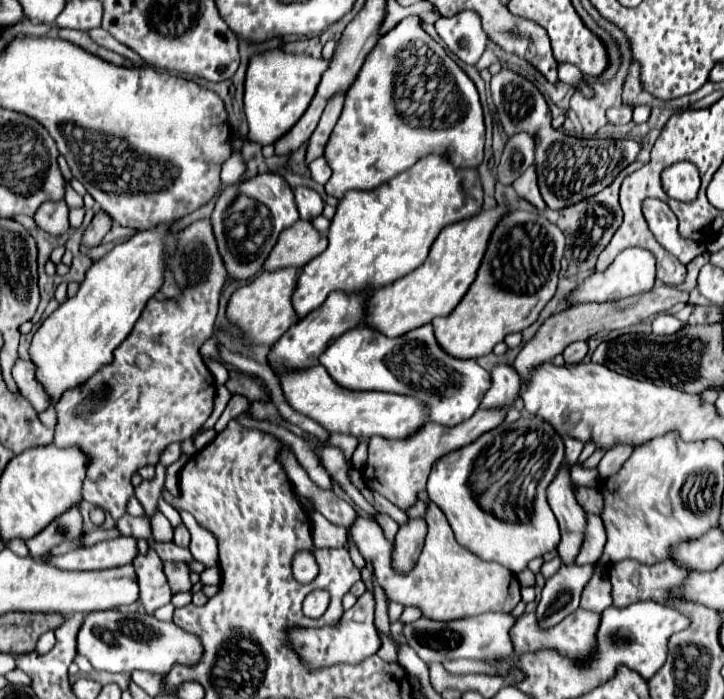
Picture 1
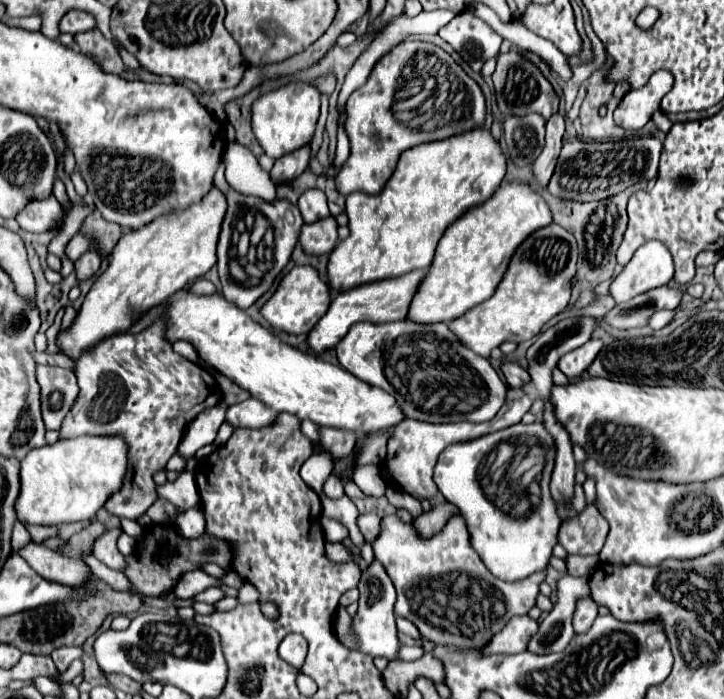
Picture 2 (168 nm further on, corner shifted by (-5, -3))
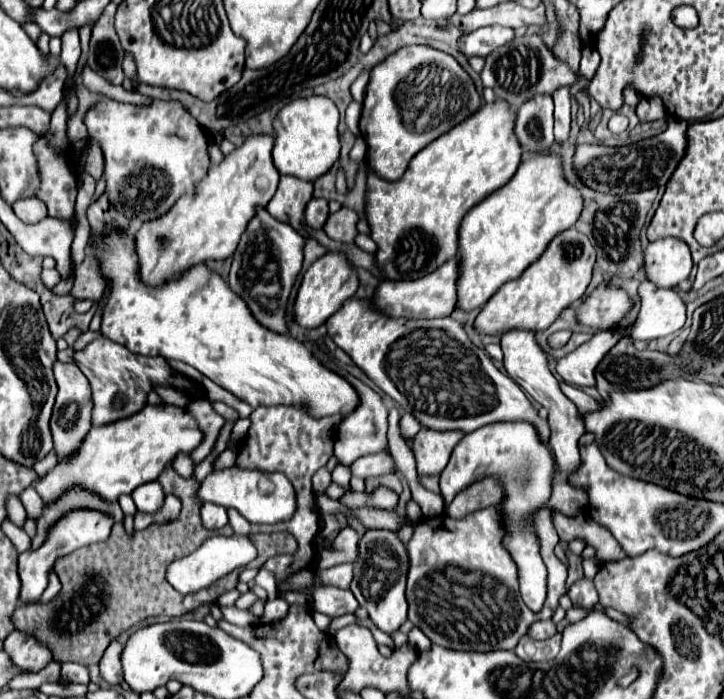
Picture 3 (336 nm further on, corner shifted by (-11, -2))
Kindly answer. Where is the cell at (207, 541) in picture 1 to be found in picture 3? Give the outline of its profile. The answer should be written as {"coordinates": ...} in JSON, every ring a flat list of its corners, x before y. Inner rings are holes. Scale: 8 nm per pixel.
{"coordinates":[[155,480,155,482,147,482,147,484,141,484,139,488,135,488,131,492,131,498,135,500,135,506,139,512,155,514,163,506,165,492,163,492,161,484]]}

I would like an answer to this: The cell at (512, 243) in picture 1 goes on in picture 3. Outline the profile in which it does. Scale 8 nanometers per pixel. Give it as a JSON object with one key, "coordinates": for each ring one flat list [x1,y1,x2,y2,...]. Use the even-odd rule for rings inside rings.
{"coordinates":[[575,228,557,234,537,262,533,262,519,278,507,282,495,292,495,296,489,298,475,318,475,330,483,336,503,336,515,328,531,330,535,334,547,330,567,306,585,294,585,288,591,282,593,264,595,248,587,236]]}

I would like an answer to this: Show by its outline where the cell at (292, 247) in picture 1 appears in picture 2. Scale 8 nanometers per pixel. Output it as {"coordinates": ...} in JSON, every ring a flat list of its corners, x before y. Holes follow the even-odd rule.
{"coordinates":[[325,217,313,225,303,225,301,245,309,255,331,253,337,245,337,221,335,217]]}

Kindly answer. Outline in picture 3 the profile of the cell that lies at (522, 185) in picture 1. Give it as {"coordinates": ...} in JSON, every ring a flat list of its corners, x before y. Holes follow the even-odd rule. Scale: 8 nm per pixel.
{"coordinates":[[563,88,553,94,555,100,555,142,565,142,571,128,571,96,569,88]]}

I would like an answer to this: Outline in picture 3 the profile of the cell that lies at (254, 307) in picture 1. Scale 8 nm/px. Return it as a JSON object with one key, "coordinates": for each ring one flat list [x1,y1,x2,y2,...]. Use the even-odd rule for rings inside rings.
{"coordinates":[[327,252,319,260,315,260,309,270,303,274,299,292,295,296,293,304,293,320,301,328,319,328,327,322,331,314,335,314,347,298,351,298,357,290,357,274,347,262,347,258,341,252]]}

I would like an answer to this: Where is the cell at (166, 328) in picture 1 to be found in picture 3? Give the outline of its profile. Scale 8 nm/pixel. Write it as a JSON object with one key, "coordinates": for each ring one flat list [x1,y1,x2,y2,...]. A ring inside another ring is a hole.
{"coordinates":[[97,338,85,346,85,350,75,352,75,364,81,368,81,372,87,376,93,392,93,426,105,426,123,418,129,418,137,412,141,412,147,406,147,396,153,390,153,386,169,386,179,392,185,392,191,398,203,398,203,388,187,378,185,374,177,372,169,366,167,358,141,358,139,354,129,352,125,346,109,340,109,338]]}

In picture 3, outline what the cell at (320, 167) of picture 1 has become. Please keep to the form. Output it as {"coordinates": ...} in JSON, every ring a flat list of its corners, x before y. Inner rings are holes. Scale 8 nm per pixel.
{"coordinates":[[352,101,349,106,347,106,347,114,345,114,345,124,347,128,351,130,353,136,359,136,359,120,361,117,361,104,356,101]]}

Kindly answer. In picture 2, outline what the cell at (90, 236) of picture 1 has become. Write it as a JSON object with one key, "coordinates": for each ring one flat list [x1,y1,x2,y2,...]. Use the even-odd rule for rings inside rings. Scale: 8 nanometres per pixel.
{"coordinates":[[89,251,85,253,83,257,79,257,75,261,75,273,77,273,77,281,85,281,85,279,91,279,97,275,101,267,101,257,95,253,95,251]]}

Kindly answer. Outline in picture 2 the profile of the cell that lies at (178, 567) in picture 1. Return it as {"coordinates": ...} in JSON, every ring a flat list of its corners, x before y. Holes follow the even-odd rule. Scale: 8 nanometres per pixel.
{"coordinates":[[211,587,211,589,205,589,203,593,199,593,195,599,197,599,197,601,203,601,203,603,217,603,217,601,221,601,223,597,225,597,225,593,223,593,221,589]]}

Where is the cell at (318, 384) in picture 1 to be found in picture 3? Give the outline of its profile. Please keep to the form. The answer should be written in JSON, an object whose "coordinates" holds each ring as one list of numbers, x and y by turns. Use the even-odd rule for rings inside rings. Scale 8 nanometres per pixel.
{"coordinates":[[111,230,95,242,95,250,95,256,99,256,101,260,103,276,113,286,111,296,103,308,101,324,103,336,111,338,113,342,127,346,135,354,165,356,169,360,187,362,237,398,251,404,253,408,295,406,303,408,313,418,335,414,345,418,359,406,359,394,347,378,319,362,319,358,311,354,311,350,305,348,303,342,291,338,289,334,277,334,255,322,251,310,247,310,247,304,235,292,231,292,227,282,217,272,211,272,207,266,195,266,191,274,183,274,183,278,179,278,179,282,173,282,173,286,159,286,159,290,147,290,147,286,139,282,135,248,129,236]]}

